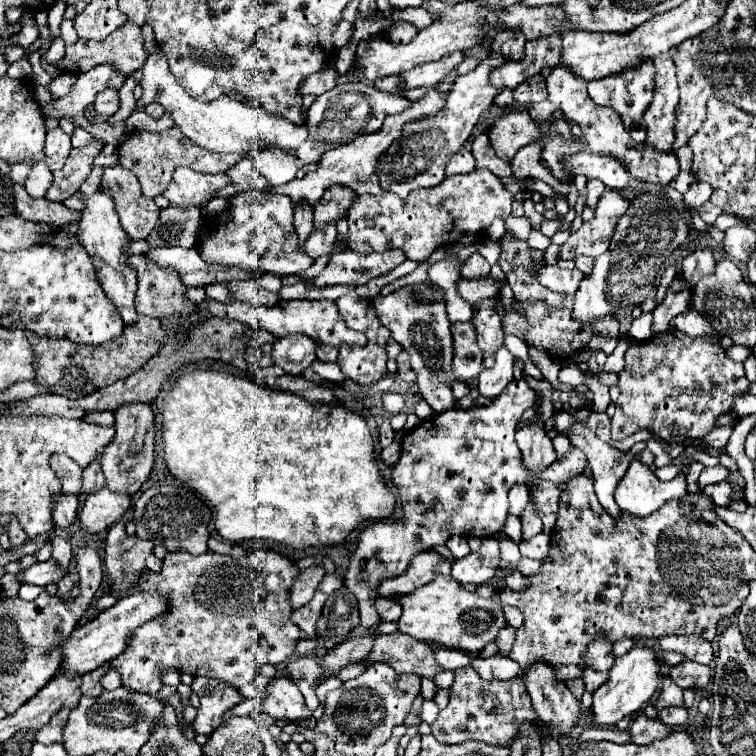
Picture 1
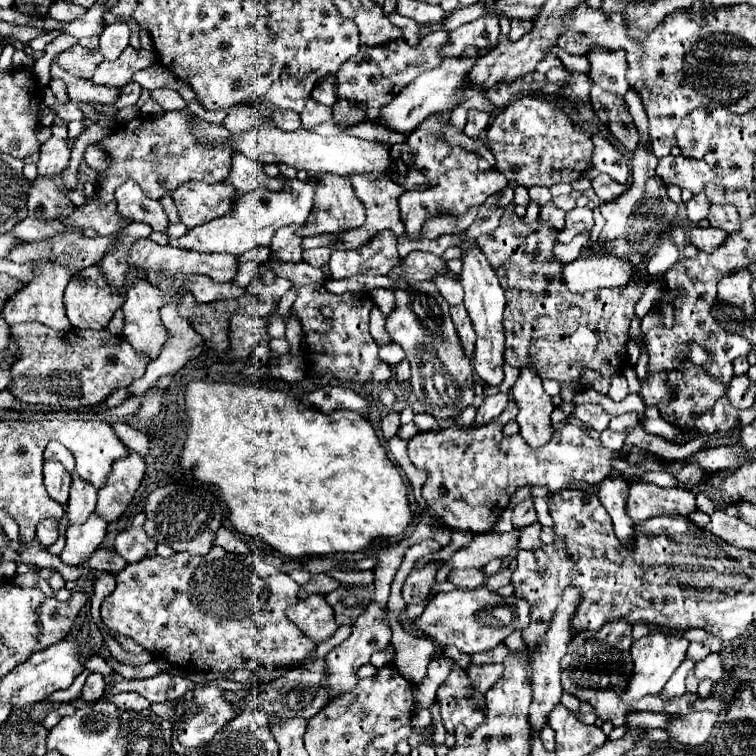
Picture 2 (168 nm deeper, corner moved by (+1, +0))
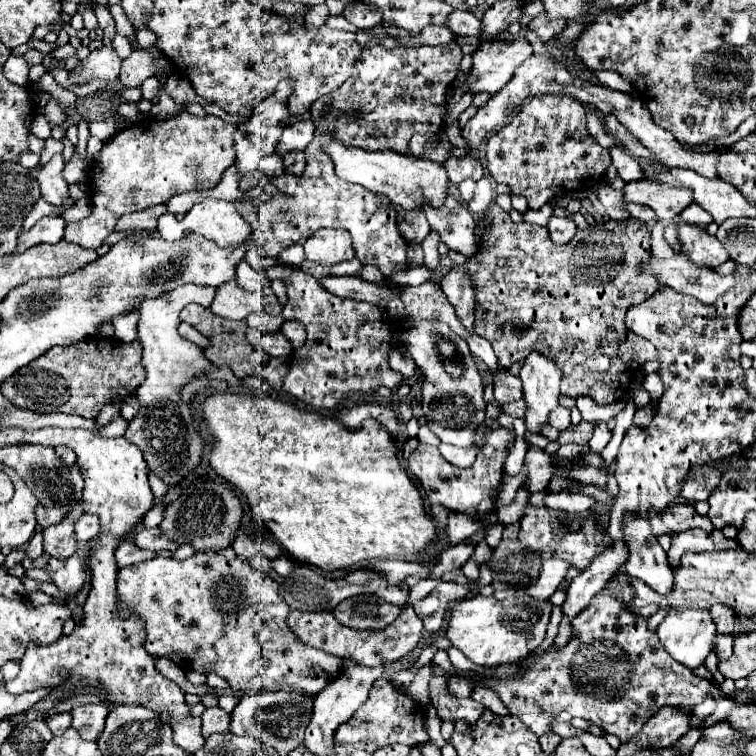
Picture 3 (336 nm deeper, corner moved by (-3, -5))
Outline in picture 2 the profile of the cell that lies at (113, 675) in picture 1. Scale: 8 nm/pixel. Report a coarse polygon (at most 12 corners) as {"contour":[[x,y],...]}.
{"contour":[[89,674],[81,698],[95,702],[105,694],[103,674]]}

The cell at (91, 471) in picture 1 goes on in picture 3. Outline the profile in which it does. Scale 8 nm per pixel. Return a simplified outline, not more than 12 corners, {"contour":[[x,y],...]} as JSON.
{"contour":[[83,503],[59,525],[43,529],[45,553],[69,559],[77,541],[75,521],[83,515]]}

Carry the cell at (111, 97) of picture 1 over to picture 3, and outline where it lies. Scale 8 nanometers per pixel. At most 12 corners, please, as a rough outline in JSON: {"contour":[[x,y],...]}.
{"contour":[[157,77],[147,79],[143,87],[143,99],[151,99],[163,85]]}

